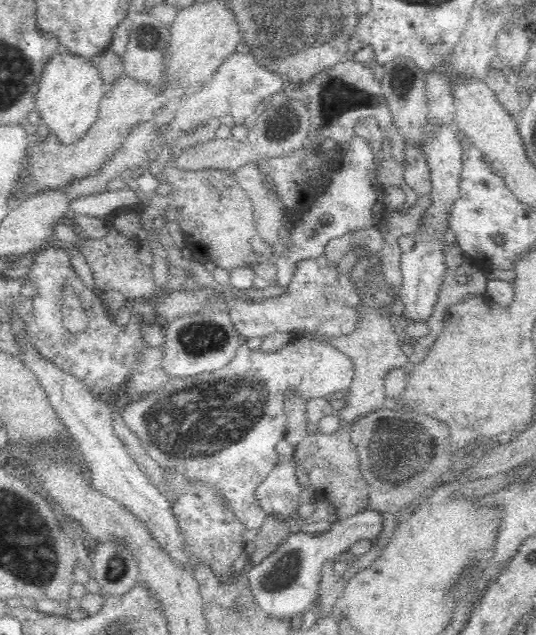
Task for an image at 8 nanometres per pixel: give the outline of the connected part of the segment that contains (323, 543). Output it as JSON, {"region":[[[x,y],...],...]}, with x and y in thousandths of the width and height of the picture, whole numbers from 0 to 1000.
{"region":[[[687,802],[646,819],[631,817],[604,839],[541,838],[507,872],[496,876],[485,888],[457,898],[478,951],[494,965],[519,973],[552,972],[571,965],[595,935],[599,901],[606,885],[623,880],[627,872],[646,868],[668,850],[701,849],[713,838],[713,825],[713,809]]]}

